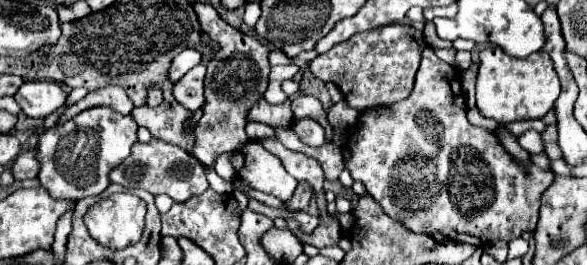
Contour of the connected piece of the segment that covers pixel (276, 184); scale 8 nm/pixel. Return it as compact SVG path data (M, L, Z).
M248 142L242 150L236 152L234 168L236 174L240 174L252 188L274 194L280 200L290 200L298 186L296 178L284 170L282 162L256 142Z

